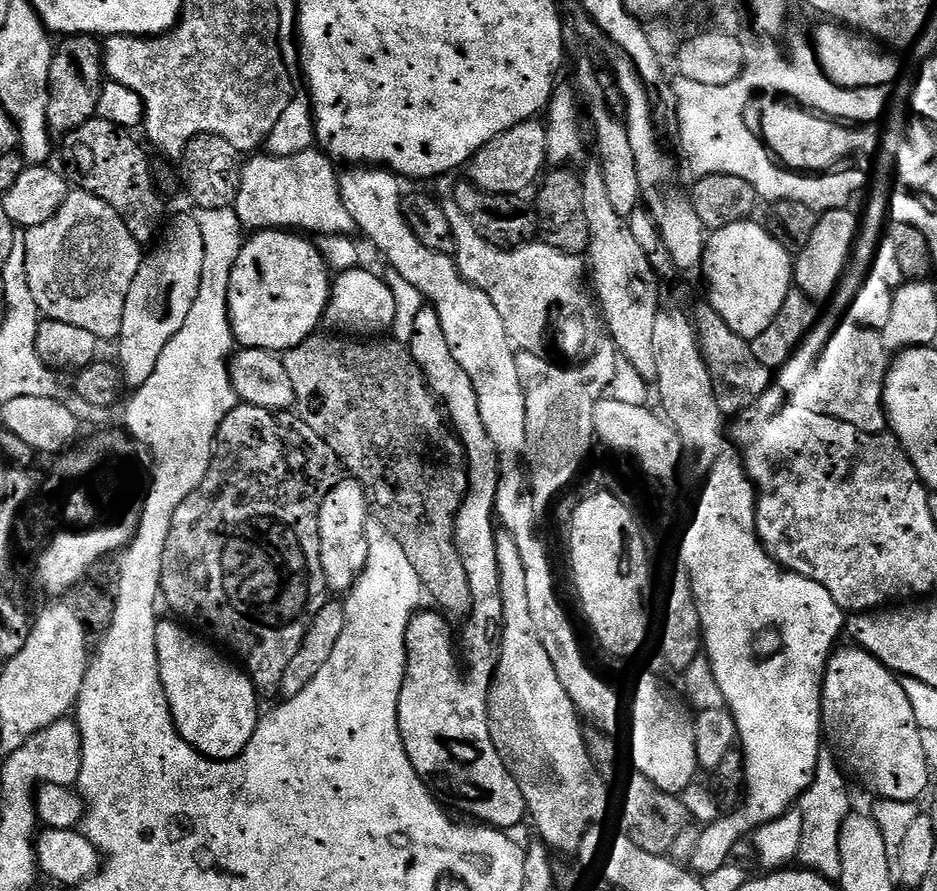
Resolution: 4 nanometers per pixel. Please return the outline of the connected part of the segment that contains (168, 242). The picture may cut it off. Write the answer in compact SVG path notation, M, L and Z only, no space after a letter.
M195 215L176 216L163 225L152 253L145 255L138 266L138 274L134 274L134 282L130 282L130 290L126 294L126 310L122 310L122 330L120 344L119 367L122 369L122 380L125 385L139 386L146 382L170 338L182 330L182 322L186 322L186 314L190 314L190 306L194 306L194 298L198 298L198 286L202 282L202 230L198 230Z

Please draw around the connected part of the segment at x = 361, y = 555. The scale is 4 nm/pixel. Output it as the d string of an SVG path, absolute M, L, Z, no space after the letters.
M355 478L340 480L329 487L324 495L324 501L320 507L320 521L318 522L318 534L320 535L320 557L322 558L322 570L329 589L336 594L347 594L356 585L356 579L362 574L368 557L368 540L366 534L366 522L370 519L370 505L368 495Z

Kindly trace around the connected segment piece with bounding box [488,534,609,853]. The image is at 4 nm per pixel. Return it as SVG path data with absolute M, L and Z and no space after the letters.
M500 534L496 537L496 549L502 578L502 626L496 675L492 678L492 689L488 695L490 734L502 762L518 782L518 790L522 790L522 798L526 798L530 824L532 820L536 827L535 835L553 853L575 853L585 831L599 825L603 821L600 819L607 814L609 785L601 780L590 762L590 754L586 754L585 729L580 728L582 717L576 711L574 702L570 702L570 694L566 694L562 682L558 682L554 662L550 662L550 654L546 654L546 646L542 646L542 638L538 638L538 630L534 630L534 622L530 619L530 602L526 599L526 572L522 570L518 546L512 536Z

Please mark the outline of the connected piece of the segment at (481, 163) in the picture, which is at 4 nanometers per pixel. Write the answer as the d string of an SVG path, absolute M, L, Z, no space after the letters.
M536 118L524 120L486 142L486 146L478 149L468 161L467 179L483 192L493 192L499 196L520 194L516 192L522 191L527 184L535 185L541 175L542 162L545 161L548 148L545 125L541 121L539 124L538 121Z

